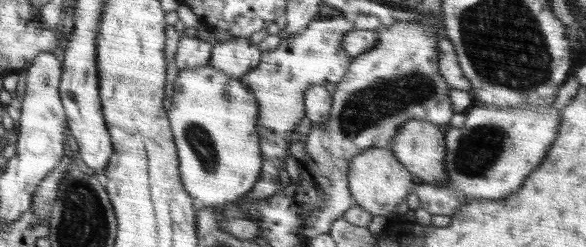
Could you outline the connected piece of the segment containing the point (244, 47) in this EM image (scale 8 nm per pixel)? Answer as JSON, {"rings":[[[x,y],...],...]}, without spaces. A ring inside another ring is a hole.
{"rings":[[[238,37],[226,43],[218,42],[213,47],[209,63],[232,78],[241,78],[257,67],[262,53],[260,47],[251,43],[250,39]]]}

